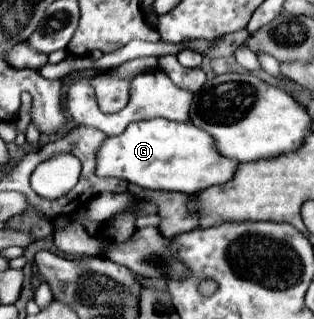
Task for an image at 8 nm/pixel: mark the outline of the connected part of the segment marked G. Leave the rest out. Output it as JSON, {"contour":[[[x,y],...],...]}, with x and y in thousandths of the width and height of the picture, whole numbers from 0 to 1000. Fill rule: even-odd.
{"contour":[[[475,373],[411,386],[385,423],[341,429],[309,467],[303,542],[315,555],[398,561],[455,592],[525,592],[608,611],[685,574],[729,567],[755,517],[755,505],[691,486],[678,436],[666,436],[653,411],[615,398],[615,386]]]}

